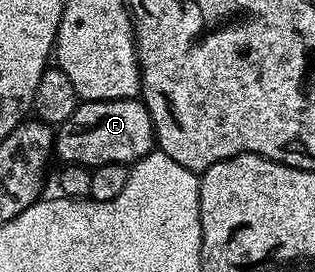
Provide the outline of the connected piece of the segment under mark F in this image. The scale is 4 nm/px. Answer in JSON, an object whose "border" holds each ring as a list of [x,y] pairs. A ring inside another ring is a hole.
{"border":[[[142,100],[83,101],[65,123],[58,125],[53,153],[56,158],[60,157],[60,162],[69,165],[94,167],[117,163],[130,166],[155,148],[155,128]]]}

